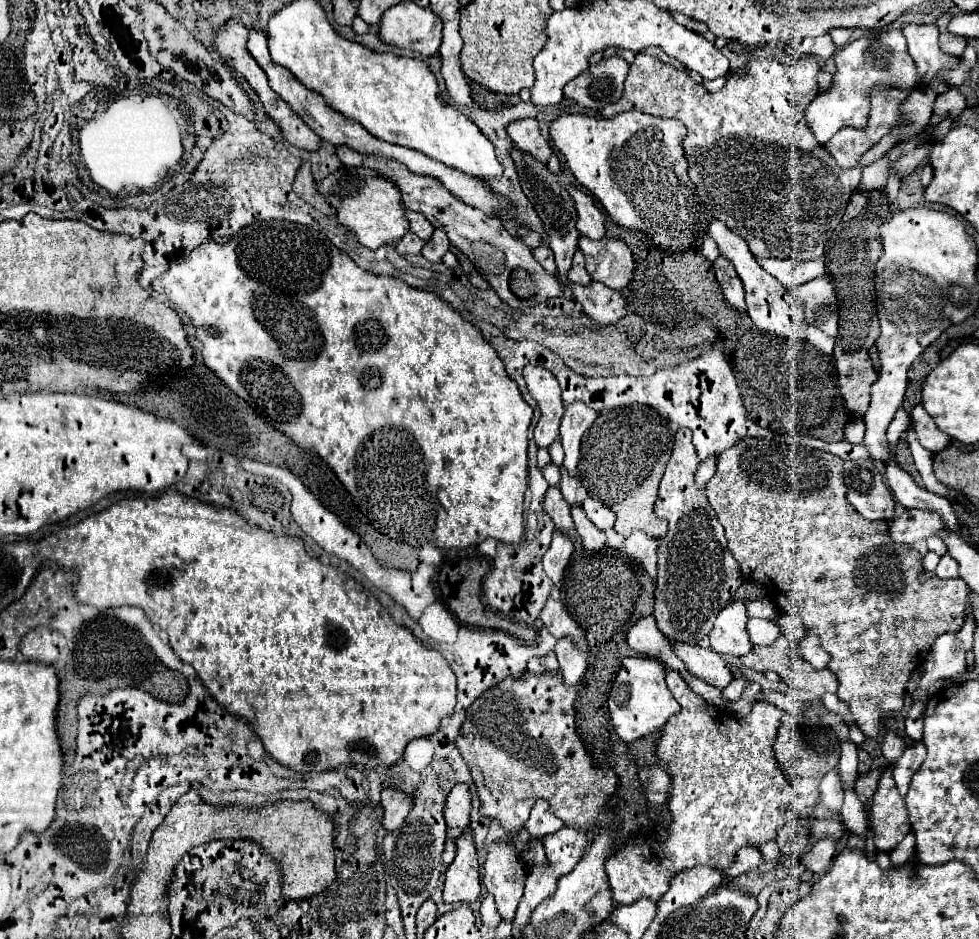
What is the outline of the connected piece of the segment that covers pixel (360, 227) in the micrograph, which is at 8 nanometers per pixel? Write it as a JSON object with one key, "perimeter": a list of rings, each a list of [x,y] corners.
{"perimeter":[[[353,167],[335,171],[321,181],[321,193],[337,209],[337,221],[351,227],[357,241],[367,249],[397,243],[405,233],[409,233],[409,219],[403,209],[401,189],[397,189],[393,181],[379,177],[373,169]]]}

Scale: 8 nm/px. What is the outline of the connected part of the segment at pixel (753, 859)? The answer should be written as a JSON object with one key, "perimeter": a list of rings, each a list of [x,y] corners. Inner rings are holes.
{"perimeter":[[[743,845],[743,847],[737,851],[737,865],[731,867],[729,877],[737,877],[737,875],[741,875],[741,873],[759,869],[761,865],[763,865],[763,857],[761,857],[759,847],[755,847],[755,845]]]}

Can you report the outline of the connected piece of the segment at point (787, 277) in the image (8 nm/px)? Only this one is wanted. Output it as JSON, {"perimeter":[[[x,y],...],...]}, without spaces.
{"perimeter":[[[757,259],[767,273],[771,273],[777,281],[783,283],[787,291],[797,289],[799,285],[823,277],[825,263],[823,259],[815,261],[793,261],[793,259]]]}

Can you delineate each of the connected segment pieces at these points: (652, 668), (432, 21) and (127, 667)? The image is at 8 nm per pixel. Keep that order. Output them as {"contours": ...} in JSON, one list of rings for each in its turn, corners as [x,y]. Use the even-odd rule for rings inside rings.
{"contours":[[[[645,657],[623,659],[607,701],[611,705],[611,721],[615,725],[615,731],[623,741],[631,743],[641,737],[647,737],[663,729],[669,717],[679,713],[679,703],[665,685],[665,673],[667,673],[665,665],[655,659],[645,659]]],[[[413,1],[393,5],[381,17],[381,39],[385,43],[417,51],[421,55],[435,55],[441,43],[443,21],[429,7],[421,7]]],[[[99,615],[97,619],[83,625],[71,663],[59,671],[59,705],[57,705],[57,735],[63,751],[63,767],[69,767],[75,759],[75,737],[77,737],[77,717],[71,715],[71,705],[75,705],[83,695],[107,695],[115,687],[137,687],[149,691],[153,697],[165,703],[181,703],[189,691],[187,679],[179,671],[167,669],[147,643],[135,643],[135,629],[109,615]]]]}

